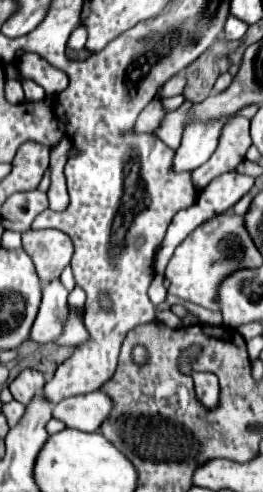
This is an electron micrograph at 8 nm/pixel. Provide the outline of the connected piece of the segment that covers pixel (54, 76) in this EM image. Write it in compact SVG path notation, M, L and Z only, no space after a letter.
M23 53L19 57L17 67L19 67L19 73L25 79L31 79L31 81L35 81L37 85L41 85L45 89L47 99L55 99L69 85L67 75L63 75L63 71L49 65L37 53Z

